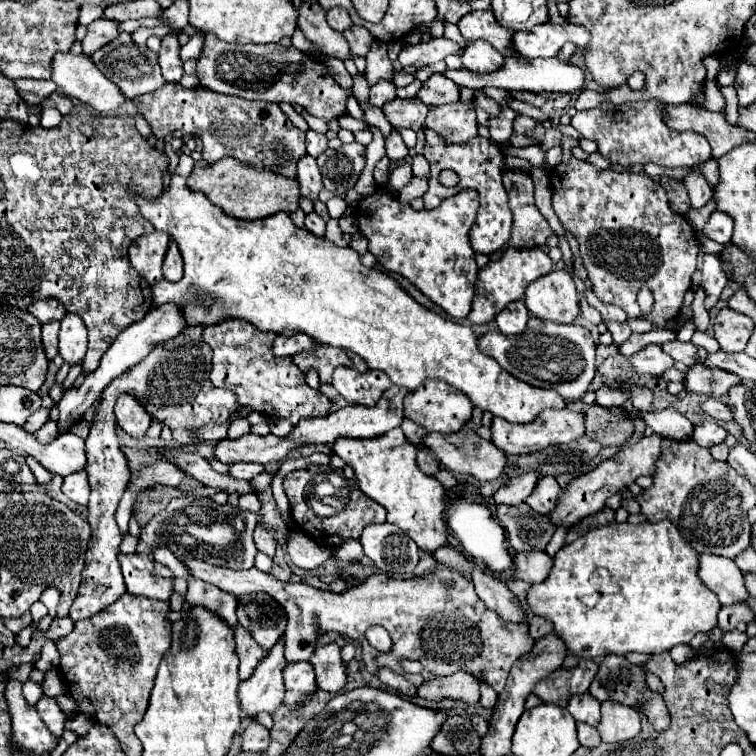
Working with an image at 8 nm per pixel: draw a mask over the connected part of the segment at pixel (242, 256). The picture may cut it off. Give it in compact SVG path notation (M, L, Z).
M173 174L171 176L171 184L163 190L163 194L155 200L147 200L145 196L135 196L135 202L141 210L141 214L155 226L155 230L159 232L165 232L169 234L177 244L179 244L179 250L181 250L181 256L183 256L183 262L185 262L185 274L179 282L167 282L167 280L161 280L157 282L151 290L153 290L153 300L155 304L175 304L179 306L179 310L185 314L185 326L215 326L215 322L223 322L223 318L243 318L251 324L255 324L259 330L265 330L265 332L275 332L275 334L283 334L283 336L291 336L295 332L305 332L309 334L311 338L319 340L319 342L325 342L325 344L331 344L335 348L345 348L345 350L351 350L355 354L359 354L369 368L373 370L383 370L393 384L397 386L405 386L409 390L415 390L425 378L435 378L435 380L445 380L447 384L455 386L459 392L467 394L467 398L471 400L473 406L481 408L481 410L487 410L491 412L493 416L501 416L505 418L507 422L533 422L543 410L547 408L567 408L567 402L563 402L563 398L559 398L559 394L555 394L553 390L539 390L531 384L525 384L523 380L517 380L515 376L507 374L497 362L495 358L491 356L483 356L477 348L477 340L479 336L465 324L457 324L457 322L451 322L451 320L445 320L443 316L439 316L437 312L433 310L427 310L425 306L421 306L417 300L413 300L413 296L393 278L389 276L387 272L381 272L381 270L375 270L375 268L367 268L361 264L359 260L359 254L357 250L353 250L351 246L335 246L333 242L329 242L327 238L319 238L315 234L311 234L309 230L305 228L297 228L293 226L291 218L287 214L275 214L271 218L259 218L259 220L237 220L237 218L231 218L227 214L223 214L223 210L219 210L219 206L213 206L211 200L201 194L201 192L193 192L191 188L187 188L187 182L183 176L179 174Z

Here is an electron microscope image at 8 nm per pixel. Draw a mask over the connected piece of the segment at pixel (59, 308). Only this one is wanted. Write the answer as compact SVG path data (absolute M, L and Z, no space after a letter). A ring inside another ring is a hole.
M47 298L47 300L35 300L27 310L31 310L31 314L41 322L51 322L51 320L61 320L65 314L65 306L55 300L55 298Z

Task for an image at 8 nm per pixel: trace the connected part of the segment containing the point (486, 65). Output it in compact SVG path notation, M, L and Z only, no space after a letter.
M469 42L461 54L461 60L471 72L493 72L503 66L503 56L489 42Z

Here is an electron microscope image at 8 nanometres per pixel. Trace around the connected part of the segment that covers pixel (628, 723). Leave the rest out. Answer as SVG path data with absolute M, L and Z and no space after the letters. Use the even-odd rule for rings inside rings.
M607 700L601 704L601 722L597 726L603 742L625 742L639 734L641 718L639 712L621 702Z

